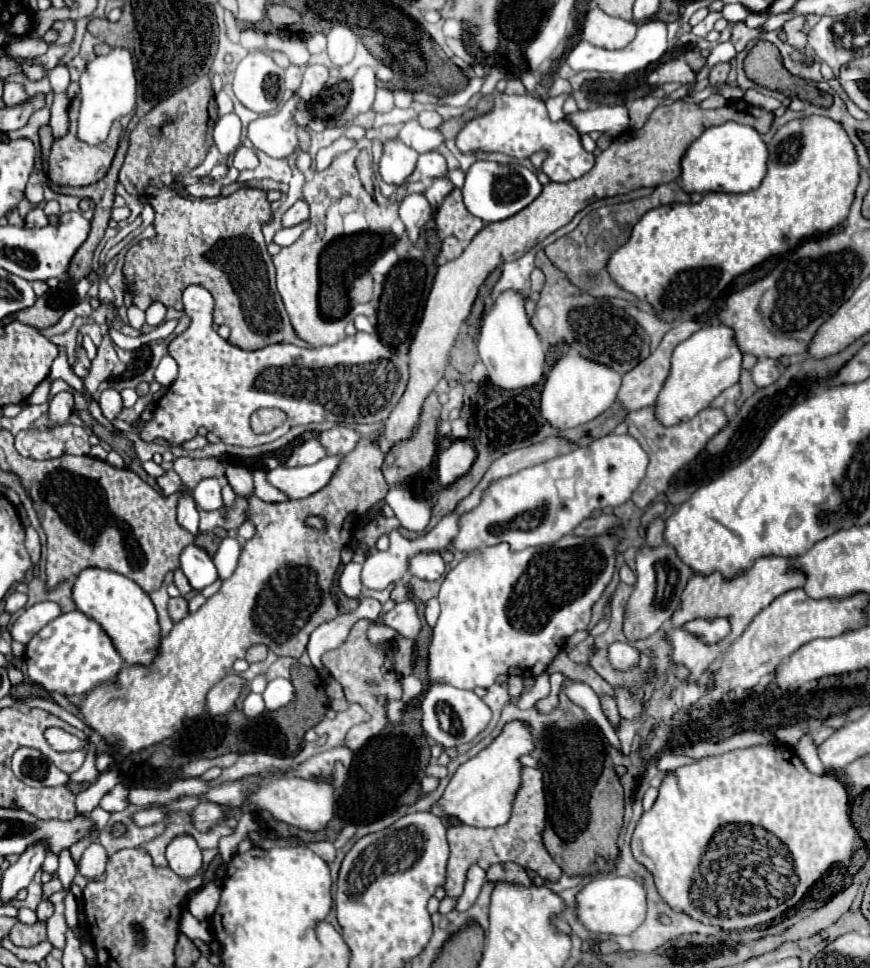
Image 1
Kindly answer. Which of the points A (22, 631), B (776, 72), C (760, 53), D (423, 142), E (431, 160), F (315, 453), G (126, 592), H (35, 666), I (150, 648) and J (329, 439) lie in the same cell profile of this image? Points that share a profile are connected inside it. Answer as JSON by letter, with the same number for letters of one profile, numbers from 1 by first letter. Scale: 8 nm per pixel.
{"A":1,"B":2,"C":2,"D":3,"E":4,"F":5,"G":6,"H":7,"I":6,"J":8}

